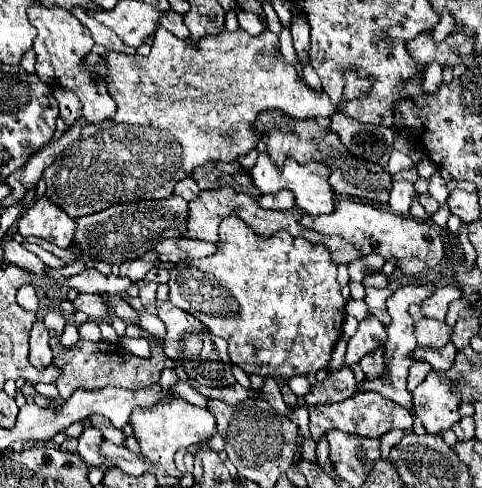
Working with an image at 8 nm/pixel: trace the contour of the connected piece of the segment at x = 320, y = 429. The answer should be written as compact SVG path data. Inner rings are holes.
M355 392L351 398L343 402L309 406L309 432L315 442L319 442L331 430L341 430L363 438L381 438L385 432L395 428L411 430L411 424L413 424L413 418L409 410L405 410L403 406L397 406L395 402L391 402L389 398L377 392Z

